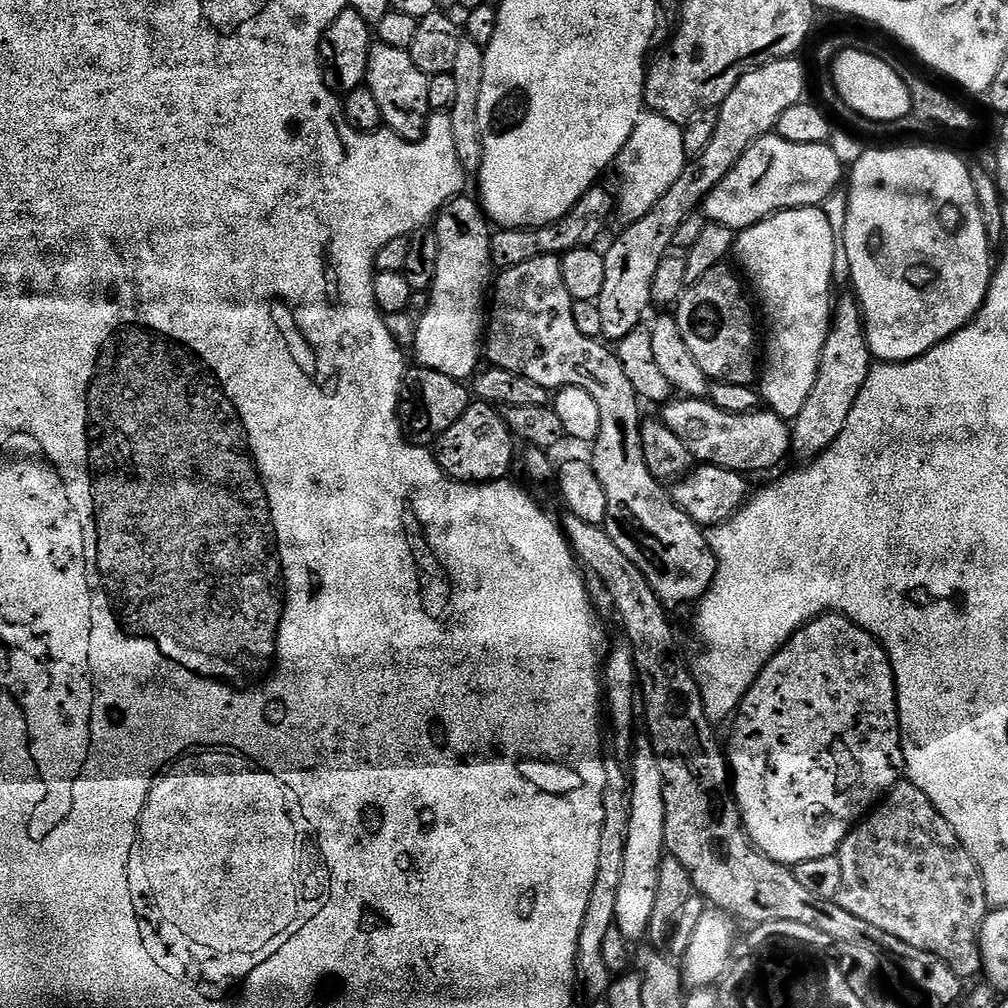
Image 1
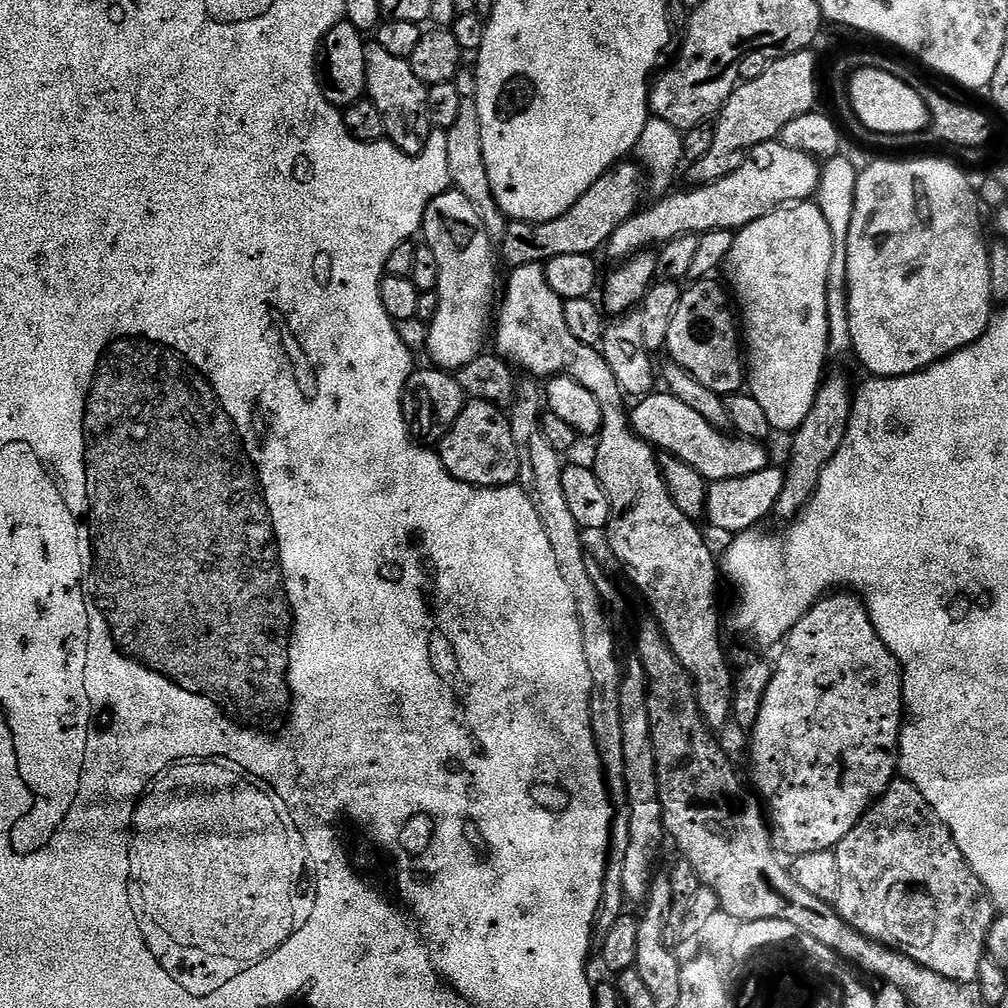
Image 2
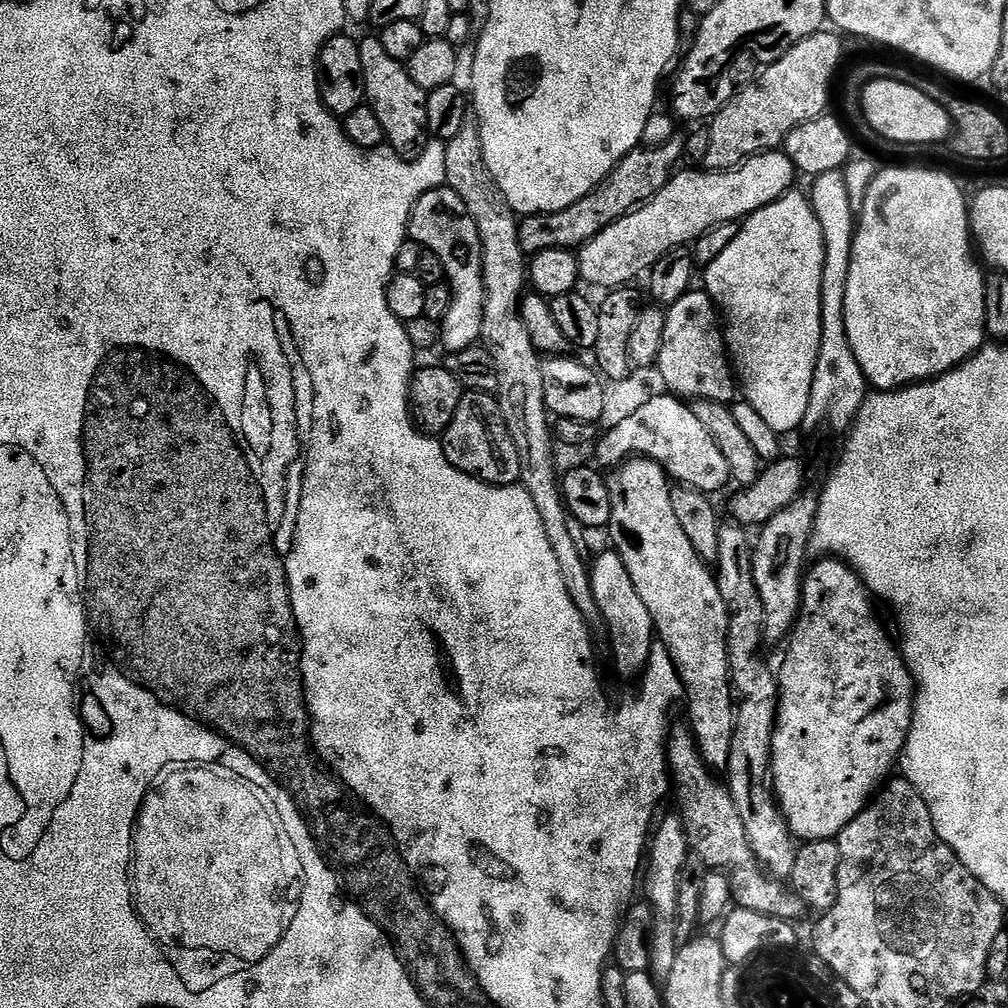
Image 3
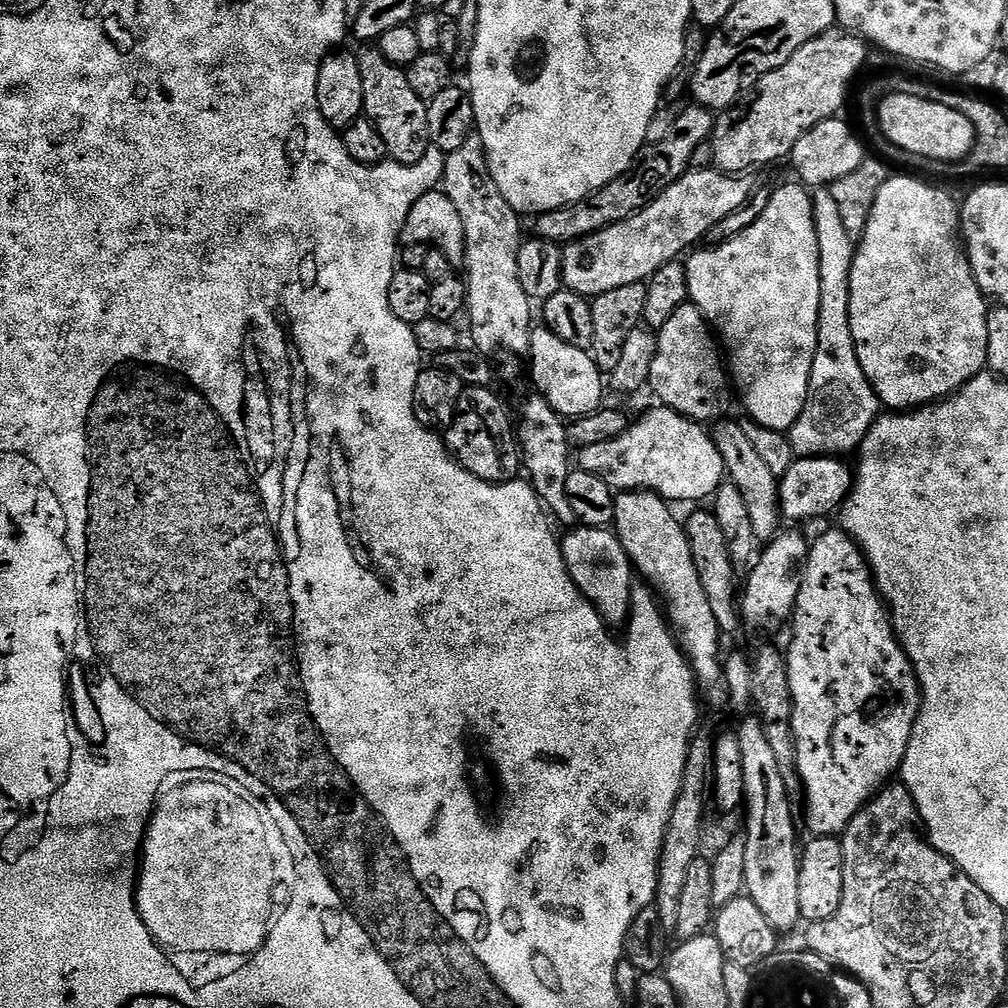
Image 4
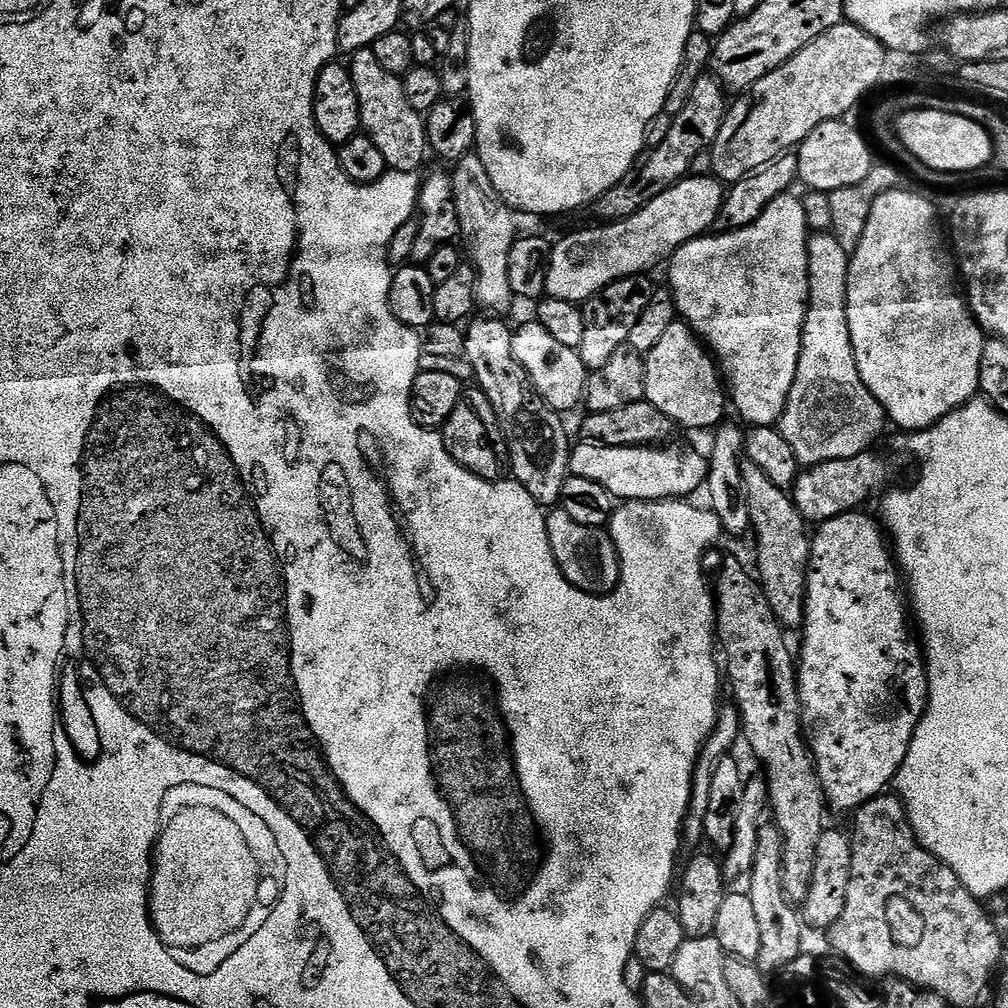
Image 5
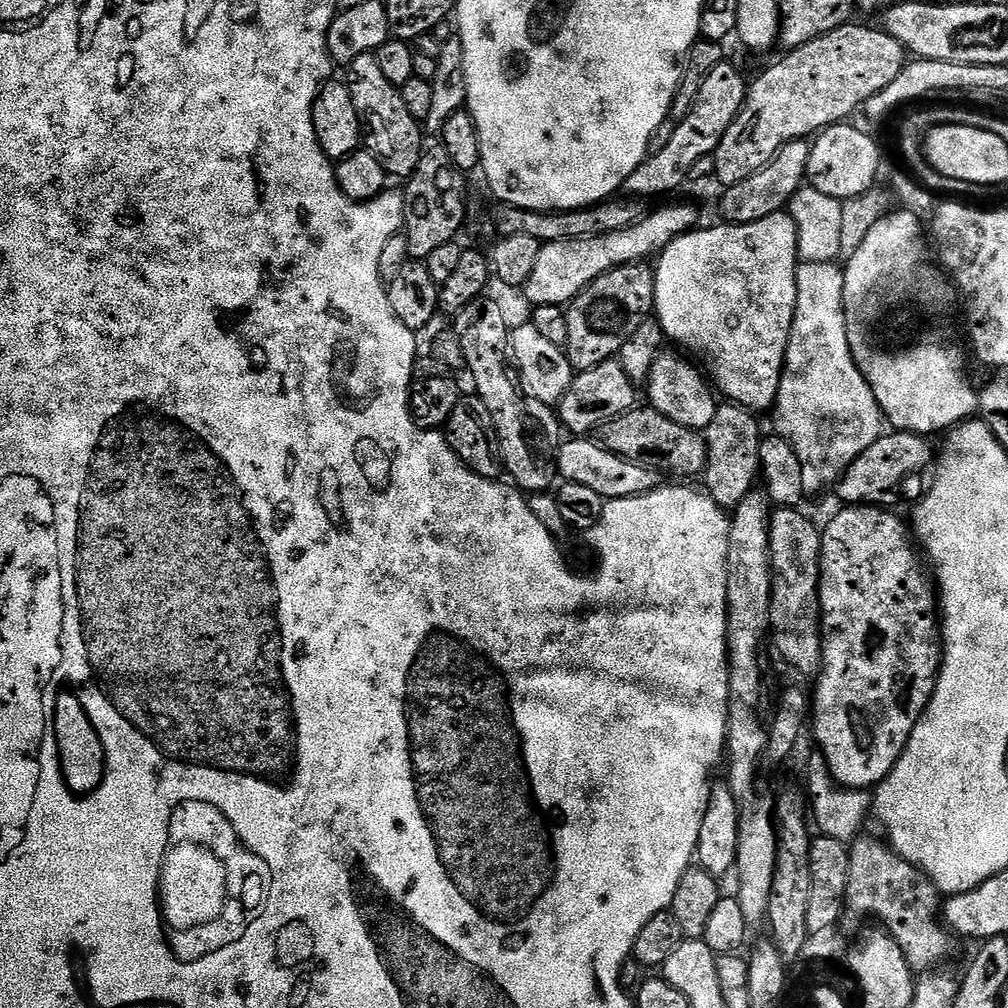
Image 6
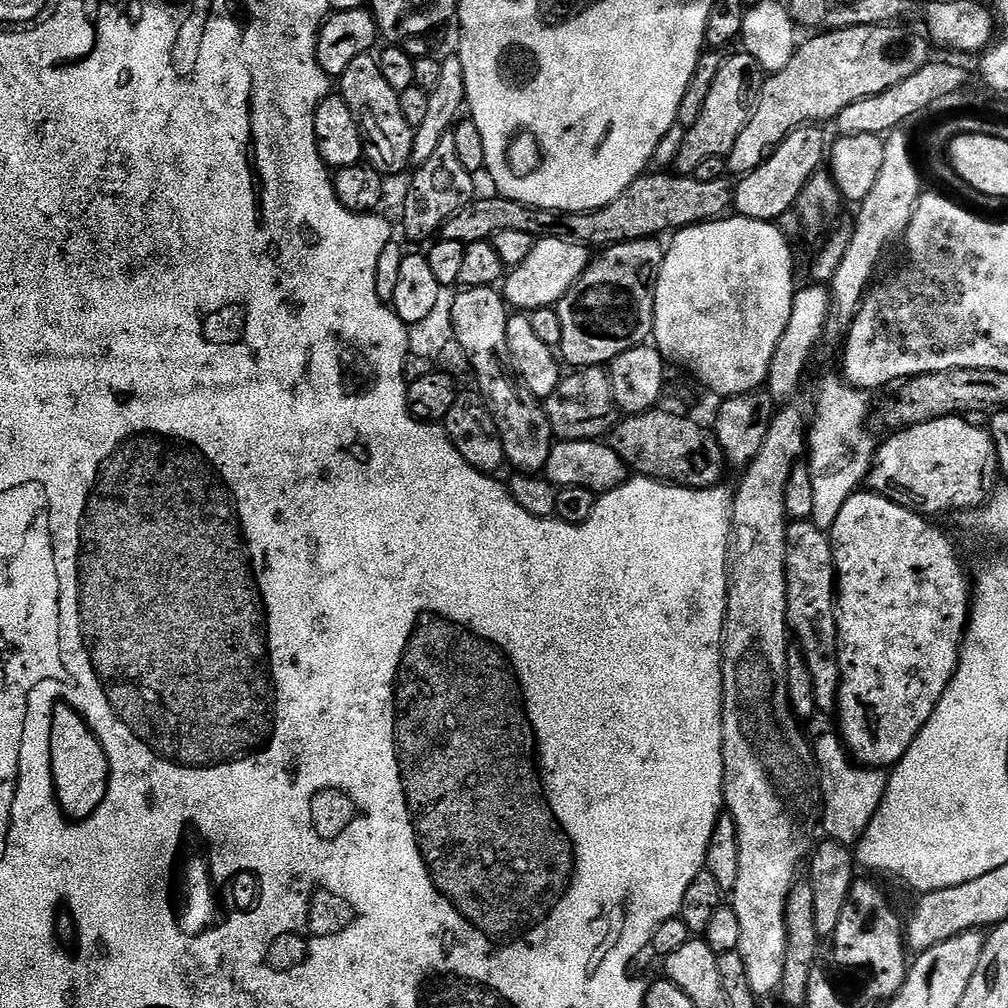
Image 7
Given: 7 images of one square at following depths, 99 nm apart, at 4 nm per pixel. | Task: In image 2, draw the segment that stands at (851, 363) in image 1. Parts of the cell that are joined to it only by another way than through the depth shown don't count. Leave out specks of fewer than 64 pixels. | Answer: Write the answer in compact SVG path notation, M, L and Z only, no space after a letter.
M828 374L821 380L820 389L814 398L814 406L810 406L810 414L806 414L806 422L802 422L802 426L798 426L790 436L792 449L788 452L788 464L786 463L782 482L782 494L778 494L775 519L791 522L810 502L810 498L816 492L822 470L826 470L838 446L842 446L842 438L846 438L853 395L853 385L848 385L844 376Z

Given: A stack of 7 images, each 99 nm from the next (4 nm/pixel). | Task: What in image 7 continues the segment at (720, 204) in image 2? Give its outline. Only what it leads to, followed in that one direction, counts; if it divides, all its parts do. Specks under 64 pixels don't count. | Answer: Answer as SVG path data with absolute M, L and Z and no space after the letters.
M546 238L533 243L526 262L522 262L505 275L502 281L502 295L516 310L551 308L578 282L578 278L588 269L589 249L574 242L562 242L562 238Z

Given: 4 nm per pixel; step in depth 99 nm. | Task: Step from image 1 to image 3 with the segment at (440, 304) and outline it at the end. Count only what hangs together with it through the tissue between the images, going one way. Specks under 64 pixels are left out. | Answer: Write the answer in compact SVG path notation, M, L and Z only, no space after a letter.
M450 187L435 188L414 206L408 223L408 235L411 243L421 249L438 254L442 261L447 283L452 286L452 302L450 325L452 332L441 331L440 342L445 353L461 352L473 347L480 339L482 330L482 314L484 313L484 283L482 282L482 238L478 234L478 226L474 218L470 218L470 210L466 210L466 202L454 194Z

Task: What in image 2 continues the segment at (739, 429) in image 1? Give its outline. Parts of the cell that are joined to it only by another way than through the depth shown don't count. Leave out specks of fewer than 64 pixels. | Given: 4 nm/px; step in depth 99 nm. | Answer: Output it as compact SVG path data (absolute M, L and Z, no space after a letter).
M660 390L643 397L637 404L640 405L636 409L633 407L630 412L633 430L653 449L677 456L682 462L694 466L694 470L698 470L698 474L702 474L709 482L743 478L746 474L758 474L758 470L769 467L768 452L763 443L737 438L727 431L710 426L702 414L690 410L686 402L678 402L678 398L669 396L667 391Z

